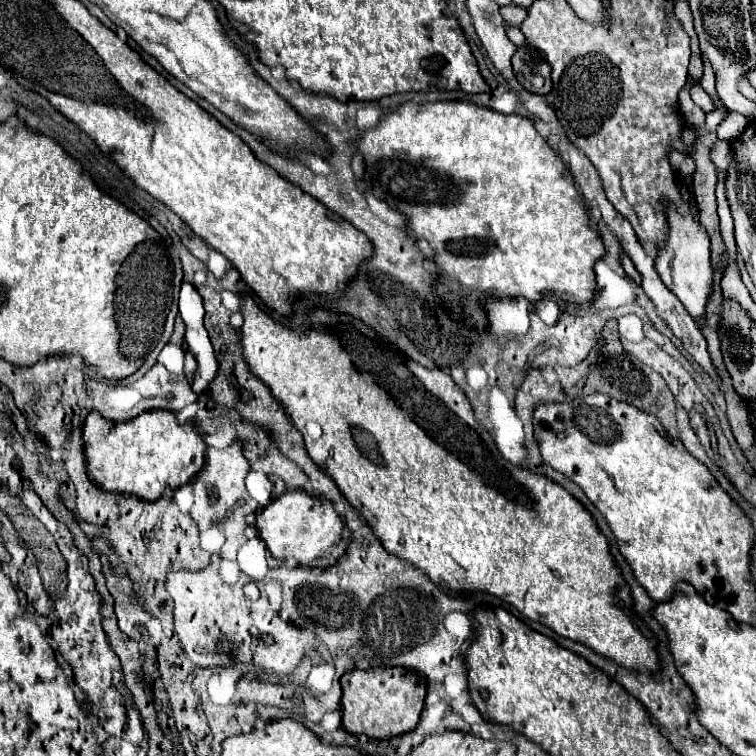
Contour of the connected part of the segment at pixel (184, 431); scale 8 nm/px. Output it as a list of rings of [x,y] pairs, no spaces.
[[[91,412],[83,426],[83,454],[89,480],[103,492],[159,500],[165,488],[181,488],[195,478],[205,462],[205,444],[191,422],[179,424],[173,412],[143,412],[125,424],[103,420]]]

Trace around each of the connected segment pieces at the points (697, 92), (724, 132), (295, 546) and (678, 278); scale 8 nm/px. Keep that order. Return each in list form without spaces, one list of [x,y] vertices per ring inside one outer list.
[[[693,86],[693,88],[691,88],[691,98],[693,98],[693,102],[695,102],[705,114],[709,114],[709,112],[715,108],[713,98],[711,98],[701,86]]]
[[[729,114],[727,120],[721,122],[721,126],[717,128],[717,136],[719,140],[725,140],[725,142],[731,142],[735,140],[737,136],[741,136],[741,132],[747,128],[749,120],[741,114]]]
[[[303,490],[285,492],[279,498],[275,498],[257,514],[253,528],[257,536],[265,542],[273,558],[295,560],[299,566],[307,568],[331,566],[347,548],[347,542],[341,540],[343,520],[335,512],[333,504],[321,502],[319,498],[305,494]]]
[[[667,212],[669,240],[659,248],[655,258],[655,270],[663,284],[683,302],[689,316],[705,328],[707,324],[707,302],[713,296],[713,266],[709,262],[709,238],[693,216],[679,216],[679,212]]]

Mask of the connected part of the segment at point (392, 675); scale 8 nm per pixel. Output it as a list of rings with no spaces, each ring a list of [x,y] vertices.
[[[371,668],[353,670],[341,676],[341,712],[343,728],[355,736],[365,734],[375,740],[389,740],[393,736],[411,732],[423,710],[425,680],[419,674],[403,668]]]

